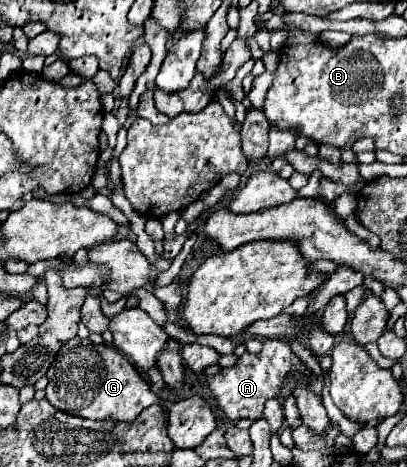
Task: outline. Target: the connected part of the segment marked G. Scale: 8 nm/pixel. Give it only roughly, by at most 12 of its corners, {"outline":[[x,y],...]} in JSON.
{"outline":[[67,341],[47,399],[85,417],[131,421],[157,403],[113,345]]}

